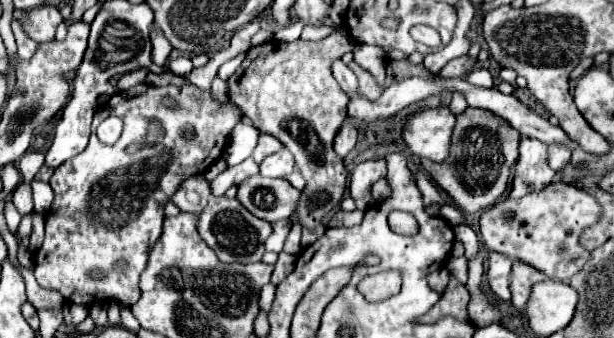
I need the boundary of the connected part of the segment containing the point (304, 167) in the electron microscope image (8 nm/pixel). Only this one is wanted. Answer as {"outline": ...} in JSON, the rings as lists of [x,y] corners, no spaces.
{"outline":[[[331,33],[329,37],[325,37],[317,43],[301,41],[301,39],[293,41],[293,43],[269,41],[269,43],[263,43],[263,45],[249,49],[247,59],[231,75],[231,79],[227,79],[229,101],[239,105],[243,115],[247,119],[251,119],[251,123],[259,131],[275,135],[293,153],[295,165],[301,171],[303,179],[307,181],[303,197],[295,209],[295,215],[299,217],[299,221],[303,225],[303,237],[301,237],[303,247],[311,245],[313,241],[317,241],[325,233],[321,219],[325,215],[329,215],[341,203],[341,197],[345,191],[347,173],[343,167],[343,159],[333,151],[333,139],[335,139],[341,123],[347,117],[347,101],[349,99],[347,99],[345,91],[339,87],[339,83],[335,81],[335,77],[331,75],[331,63],[335,59],[343,57],[347,51],[353,51],[353,47],[355,47],[355,43],[347,33]]]}

